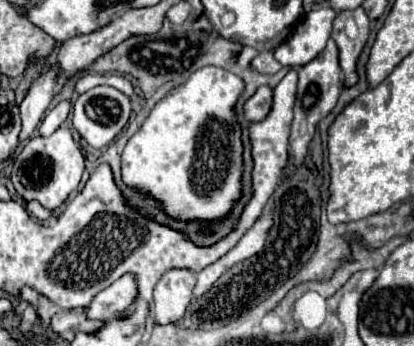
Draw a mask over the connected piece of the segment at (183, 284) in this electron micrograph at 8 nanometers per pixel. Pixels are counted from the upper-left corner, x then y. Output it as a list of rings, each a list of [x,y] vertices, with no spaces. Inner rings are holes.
[[[174,268],[162,274],[154,288],[154,304],[152,318],[158,324],[178,322],[192,298],[192,290],[196,284],[196,274],[186,268]]]

